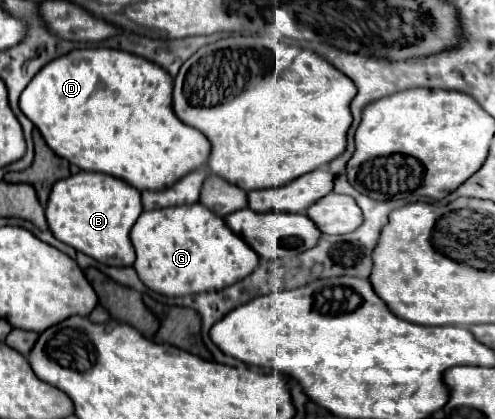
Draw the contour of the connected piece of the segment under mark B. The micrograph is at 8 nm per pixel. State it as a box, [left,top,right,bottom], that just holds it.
[46,171,142,267]

